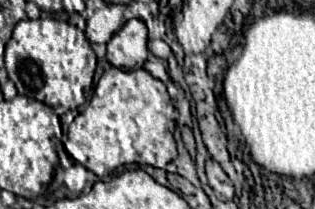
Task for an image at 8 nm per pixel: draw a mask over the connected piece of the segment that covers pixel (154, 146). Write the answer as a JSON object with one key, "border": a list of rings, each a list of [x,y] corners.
{"border":[[[111,68],[99,78],[87,110],[71,122],[63,144],[75,161],[97,176],[111,174],[126,164],[165,168],[177,158],[173,112],[165,84],[147,70]]]}

